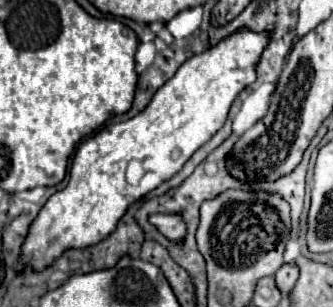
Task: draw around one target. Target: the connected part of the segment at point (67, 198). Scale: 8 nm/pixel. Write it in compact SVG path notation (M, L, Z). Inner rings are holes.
M247 29L225 37L217 47L207 49L207 51L191 57L189 61L185 61L177 69L177 73L153 95L151 103L141 113L137 113L133 119L127 119L127 121L121 121L115 125L107 125L105 129L95 133L91 139L87 139L79 147L77 155L73 159L67 187L57 191L55 195L51 195L49 201L39 211L37 219L31 223L29 233L21 245L21 257L19 257L21 265L25 269L43 271L45 267L49 267L49 263L55 263L67 249L73 249L73 247L85 249L85 247L99 243L107 235L111 235L115 231L119 219L125 215L125 211L131 207L133 201L139 201L145 193L153 191L155 187L159 187L161 183L171 179L175 173L179 173L183 169L183 165L187 163L187 159L223 127L235 97L247 85L251 85L255 81L255 65L261 57L263 49L267 47L267 41L269 41L267 33L251 33ZM133 159L141 159L141 161L147 159L147 171L157 173L163 179L145 179L137 187L129 185L125 181L125 167Z

